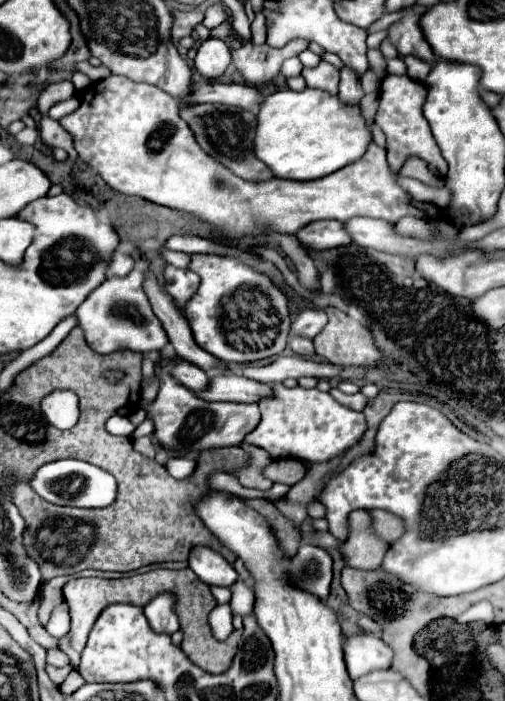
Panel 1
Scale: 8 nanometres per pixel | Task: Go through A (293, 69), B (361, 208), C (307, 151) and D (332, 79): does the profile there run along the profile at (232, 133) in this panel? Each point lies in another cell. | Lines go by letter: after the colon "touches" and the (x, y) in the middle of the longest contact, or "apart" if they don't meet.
A: apart
B: touches (212, 156)
C: touches (252, 148)
D: apart

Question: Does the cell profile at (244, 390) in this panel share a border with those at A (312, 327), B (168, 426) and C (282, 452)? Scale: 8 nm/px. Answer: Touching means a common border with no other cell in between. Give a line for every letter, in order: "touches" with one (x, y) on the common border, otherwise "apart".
A: apart
B: touches (224, 401)
C: touches (270, 396)

